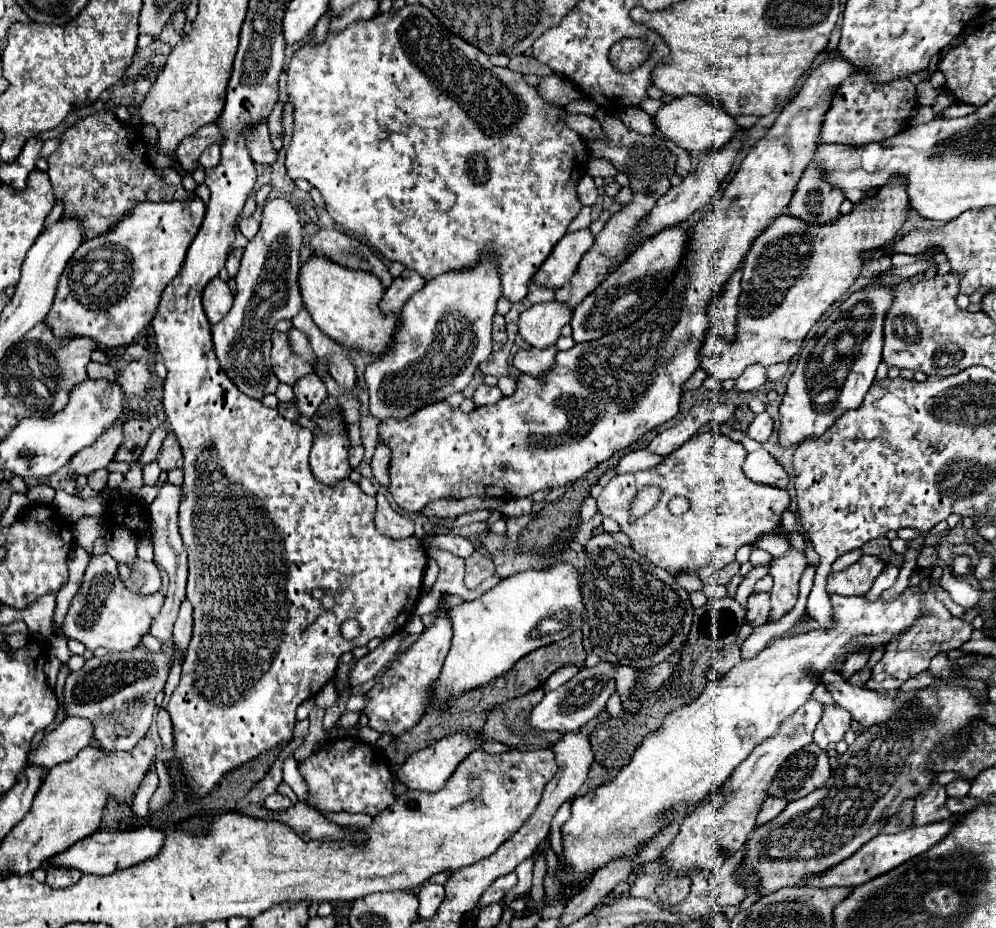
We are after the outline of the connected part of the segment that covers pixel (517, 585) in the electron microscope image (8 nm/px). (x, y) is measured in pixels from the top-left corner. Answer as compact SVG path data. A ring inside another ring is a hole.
M558 562L548 568L508 576L480 598L448 610L446 618L452 624L454 638L432 702L446 702L450 696L488 684L532 650L560 642L574 630L580 630L586 618L586 606L578 568L570 562Z

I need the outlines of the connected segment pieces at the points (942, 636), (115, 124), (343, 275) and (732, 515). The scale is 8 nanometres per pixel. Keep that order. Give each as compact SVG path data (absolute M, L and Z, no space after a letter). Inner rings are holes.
M930 600L930 612L926 612L926 616L922 620L918 620L918 624L914 624L914 628L910 628L910 632L904 632L902 636L898 636L898 640L894 640L894 644L888 644L884 648L884 656L882 660L874 666L870 680L866 682L866 688L870 690L878 690L878 692L886 692L890 696L894 696L894 692L898 692L898 688L912 676L918 676L920 672L928 670L930 660L938 654L938 652L950 652L960 648L966 640L970 640L974 632L972 622L966 622L962 618L952 616L942 602L938 600Z
M112 112L92 114L80 120L74 128L66 130L60 136L60 148L48 158L48 176L54 186L56 198L64 200L64 216L66 212L78 212L78 216L86 216L86 240L100 236L102 232L110 230L128 210L132 210L140 202L172 202L172 200L192 200L194 194L176 188L176 172L156 170L146 162L144 156L144 140L140 132L124 126L116 120Z
M310 254L308 260L300 266L298 286L304 308L310 312L318 328L326 332L326 336L330 336L338 344L374 352L374 356L382 354L384 348L388 348L398 324L398 316L382 316L378 302L384 294L384 288L374 274L334 264L326 256Z
M702 432L688 440L662 460L656 468L614 476L598 498L598 510L602 516L618 522L620 530L630 538L630 548L650 560L654 566L664 568L672 576L698 572L700 568L714 566L722 570L734 562L736 550L742 546L754 546L758 538L780 534L782 514L790 508L790 496L786 490L756 484L746 478L742 464L746 450L740 442L730 440L718 432ZM654 484L660 488L660 502L642 518L630 520L630 504L640 492L640 486ZM684 496L690 500L690 510L682 516L672 516L668 500Z

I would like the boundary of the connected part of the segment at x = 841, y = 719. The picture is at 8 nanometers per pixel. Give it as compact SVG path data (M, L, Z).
M826 706L822 720L814 730L814 742L822 750L828 750L830 746L838 744L844 738L844 734L850 730L850 722L852 722L850 712L846 712L840 706Z

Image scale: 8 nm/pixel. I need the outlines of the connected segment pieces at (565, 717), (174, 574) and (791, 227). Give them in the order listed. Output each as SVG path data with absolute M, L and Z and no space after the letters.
M600 662L596 668L582 668L574 678L570 678L566 684L562 684L556 690L550 690L544 694L544 698L540 700L540 704L536 704L526 720L526 724L536 730L536 732L574 732L580 730L588 720L592 720L594 716L598 716L610 694L614 692L616 682L614 682L614 672L612 672L612 664L610 662Z
M164 482L162 486L158 486L158 496L156 500L150 504L150 514L154 518L154 564L162 570L168 572L170 578L170 586L168 586L168 594L166 594L166 602L160 610L160 616L154 620L150 634L154 638L158 638L162 642L162 650L168 654L170 642L172 642L172 628L174 628L174 620L180 608L180 602L186 596L186 574L188 574L188 564L186 564L186 548L182 544L180 532L178 532L178 506L180 506L180 496L182 496L182 486L174 486L170 482Z
M896 176L878 188L874 196L864 196L860 204L854 204L852 212L832 222L810 224L790 214L778 216L758 236L742 264L744 290L738 300L738 342L730 348L730 344L714 338L714 330L710 330L700 350L700 366L714 378L728 380L738 378L754 364L790 362L810 328L854 284L864 266L864 256L890 244L908 212L908 186L904 178Z

